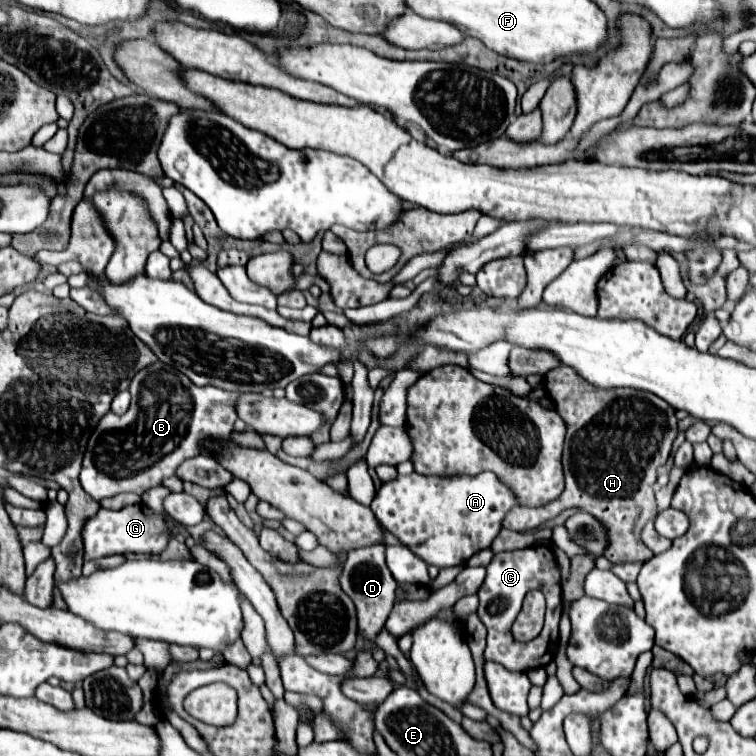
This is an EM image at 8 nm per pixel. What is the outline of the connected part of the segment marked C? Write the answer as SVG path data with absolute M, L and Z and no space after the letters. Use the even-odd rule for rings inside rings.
M533 545L525 549L497 553L487 565L485 583L481 585L477 595L479 595L477 615L489 631L487 649L485 649L487 661L501 663L511 671L529 671L553 661L559 647L559 619L563 611L563 601L561 601L561 575L557 573L557 563L553 561L553 553L549 547ZM535 587L543 587L543 595L546 599L544 627L537 639L521 643L513 639L511 625L515 621L517 611L521 609L523 595Z

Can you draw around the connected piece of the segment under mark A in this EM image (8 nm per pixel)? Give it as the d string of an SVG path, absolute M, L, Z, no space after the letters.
M489 471L475 477L425 477L411 473L383 483L371 503L371 511L409 551L427 565L441 569L463 565L469 557L487 549L501 531L505 513L515 505L517 497Z

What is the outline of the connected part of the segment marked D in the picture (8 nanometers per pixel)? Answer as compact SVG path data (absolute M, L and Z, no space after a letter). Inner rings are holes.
M369 545L365 549L353 549L347 553L347 561L341 573L341 589L351 597L357 607L359 631L365 639L375 639L379 629L385 625L387 615L395 603L397 581L385 565L385 545Z

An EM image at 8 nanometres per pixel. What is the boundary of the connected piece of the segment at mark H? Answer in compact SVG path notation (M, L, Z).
M561 365L545 375L545 389L549 391L551 399L559 407L559 415L563 417L567 425L567 435L565 435L565 447L563 447L563 471L565 471L565 489L563 493L551 501L549 505L541 509L525 509L525 507L515 507L513 519L505 519L507 529L515 531L529 531L535 527L541 527L545 521L557 517L561 511L569 507L577 507L581 511L593 513L603 525L607 527L609 533L609 547L605 551L605 557L611 563L645 563L653 557L653 553L643 545L641 541L641 529L649 519L655 517L657 513L657 503L655 503L655 479L657 479L657 469L665 465L673 439L677 437L677 419L675 419L675 409L667 403L661 401L661 397L637 389L623 389L623 387L613 387L613 389L599 389L585 379L581 379L571 367Z

